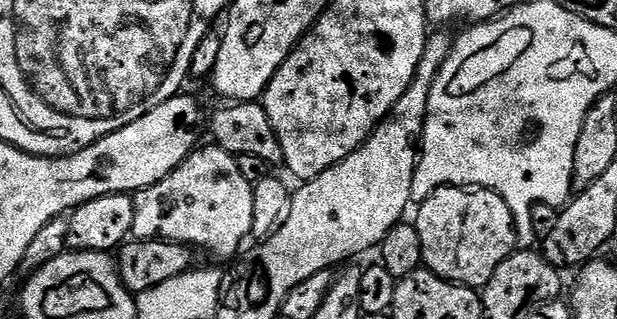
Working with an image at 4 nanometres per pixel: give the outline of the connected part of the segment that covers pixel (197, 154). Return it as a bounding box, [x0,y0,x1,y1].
[132,146,254,261]

